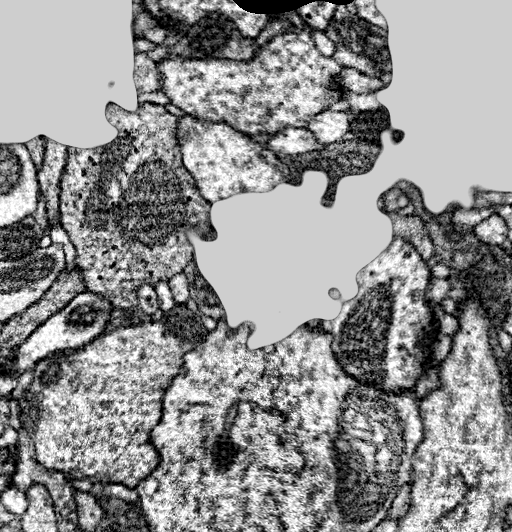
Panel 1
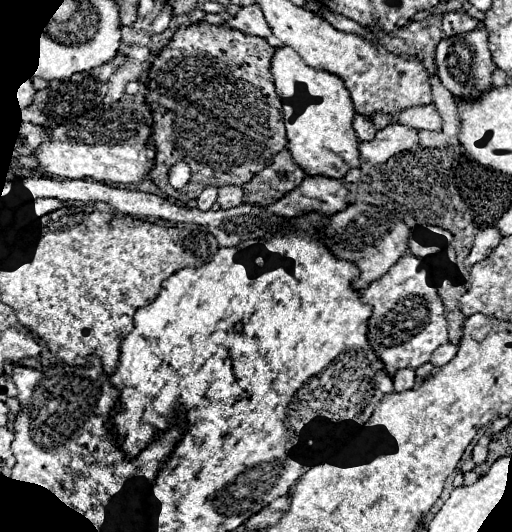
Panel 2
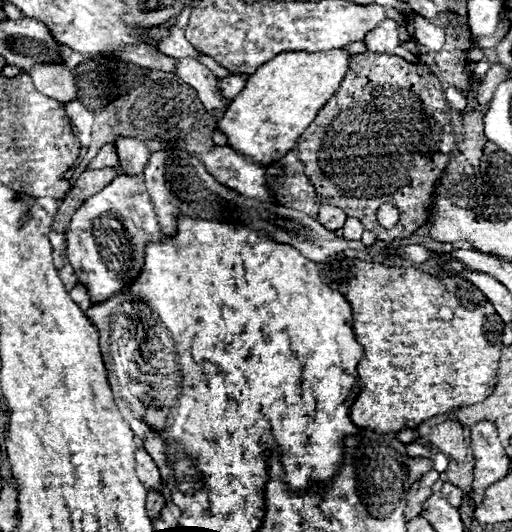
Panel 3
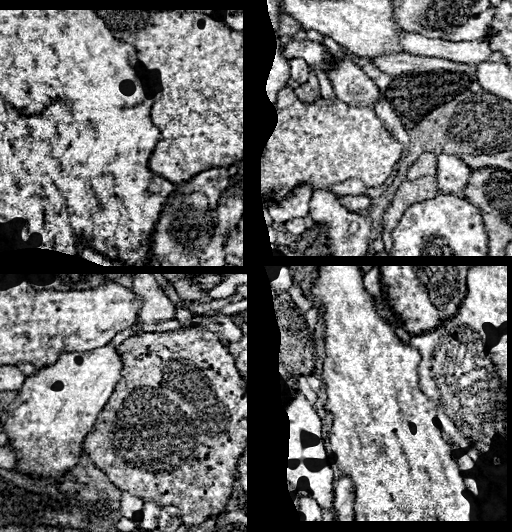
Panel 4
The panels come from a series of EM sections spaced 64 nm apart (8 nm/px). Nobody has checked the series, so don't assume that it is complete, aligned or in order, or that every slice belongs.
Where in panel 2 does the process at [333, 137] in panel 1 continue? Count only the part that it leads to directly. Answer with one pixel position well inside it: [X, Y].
[388, 141]

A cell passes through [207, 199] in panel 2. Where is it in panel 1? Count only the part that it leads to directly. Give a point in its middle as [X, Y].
[164, 293]

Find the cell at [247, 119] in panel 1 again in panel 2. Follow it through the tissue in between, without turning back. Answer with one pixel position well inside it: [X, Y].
[378, 80]

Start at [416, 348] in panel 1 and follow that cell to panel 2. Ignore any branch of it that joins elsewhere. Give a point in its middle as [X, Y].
[408, 324]

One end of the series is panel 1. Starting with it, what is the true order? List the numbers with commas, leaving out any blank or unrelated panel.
1, 4, 3, 2

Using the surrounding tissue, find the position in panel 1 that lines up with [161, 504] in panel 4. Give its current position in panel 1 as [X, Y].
[155, 283]

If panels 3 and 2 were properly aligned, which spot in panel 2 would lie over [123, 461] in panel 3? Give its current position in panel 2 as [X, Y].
[304, 505]

